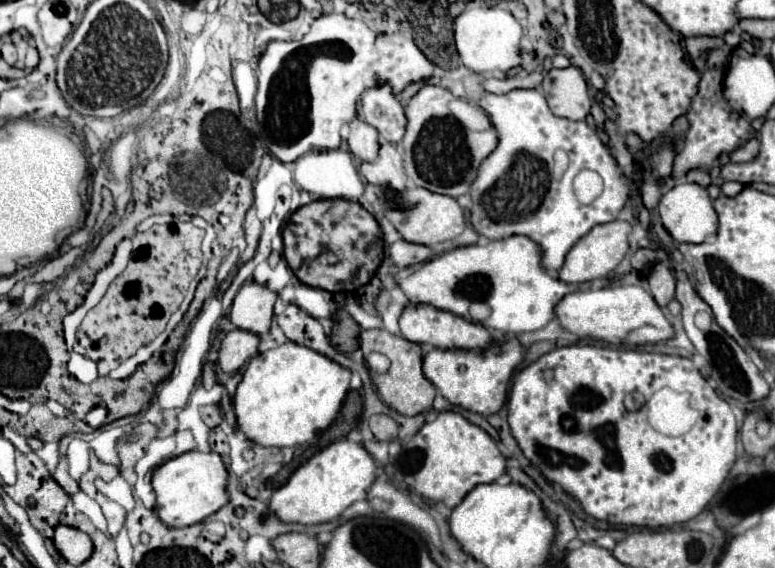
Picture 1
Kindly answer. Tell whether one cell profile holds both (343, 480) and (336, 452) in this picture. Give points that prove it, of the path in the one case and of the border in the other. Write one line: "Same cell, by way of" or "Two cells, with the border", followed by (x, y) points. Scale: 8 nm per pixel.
Same cell, by way of (338, 466)

